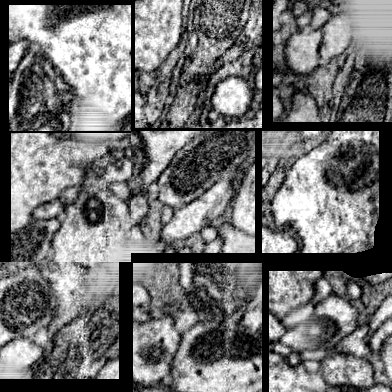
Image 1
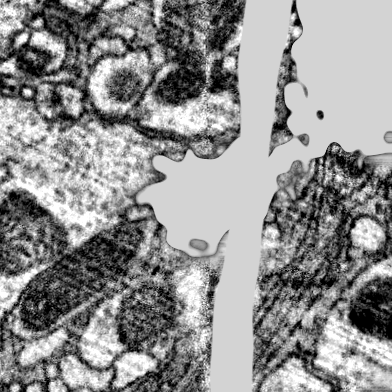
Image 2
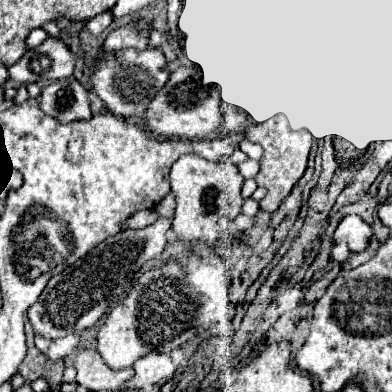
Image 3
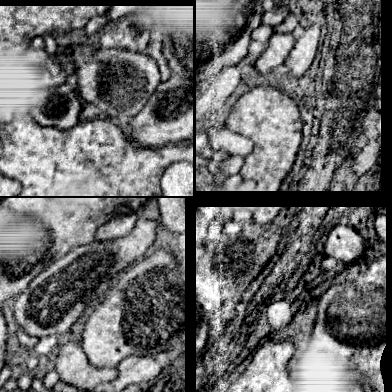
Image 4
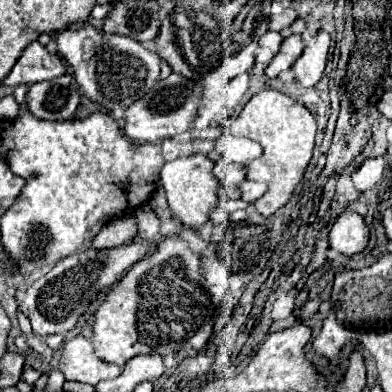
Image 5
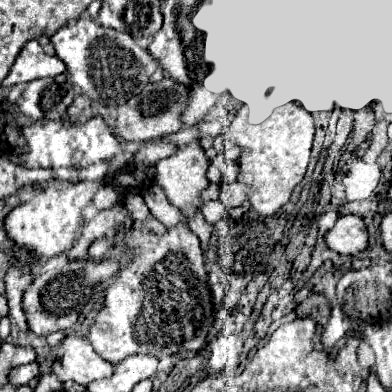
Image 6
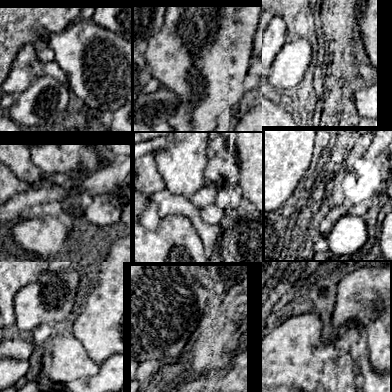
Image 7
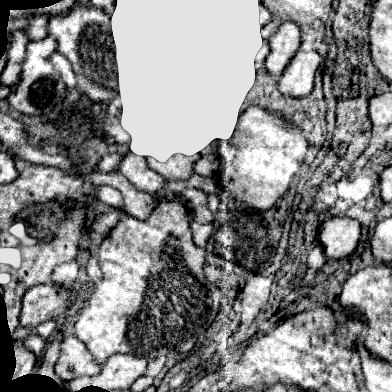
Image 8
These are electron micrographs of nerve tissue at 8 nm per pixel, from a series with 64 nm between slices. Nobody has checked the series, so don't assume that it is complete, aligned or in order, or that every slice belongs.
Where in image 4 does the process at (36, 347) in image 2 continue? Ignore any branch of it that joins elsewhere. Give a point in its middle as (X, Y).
(46, 345)

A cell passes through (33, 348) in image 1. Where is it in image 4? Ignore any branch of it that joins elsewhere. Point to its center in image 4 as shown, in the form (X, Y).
(136, 369)

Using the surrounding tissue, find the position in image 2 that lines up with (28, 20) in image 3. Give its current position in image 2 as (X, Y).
(15, 19)

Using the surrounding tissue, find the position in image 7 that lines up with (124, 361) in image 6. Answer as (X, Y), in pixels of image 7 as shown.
(115, 360)

